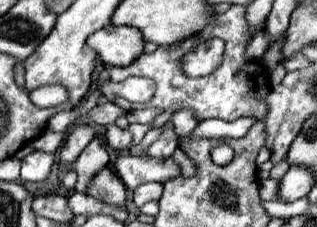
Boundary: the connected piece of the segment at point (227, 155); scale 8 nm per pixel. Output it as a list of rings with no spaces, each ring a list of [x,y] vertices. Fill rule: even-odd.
[[[218,144],[212,148],[212,162],[214,164],[220,164],[220,166],[226,166],[230,164],[234,158],[234,151],[226,144]]]

